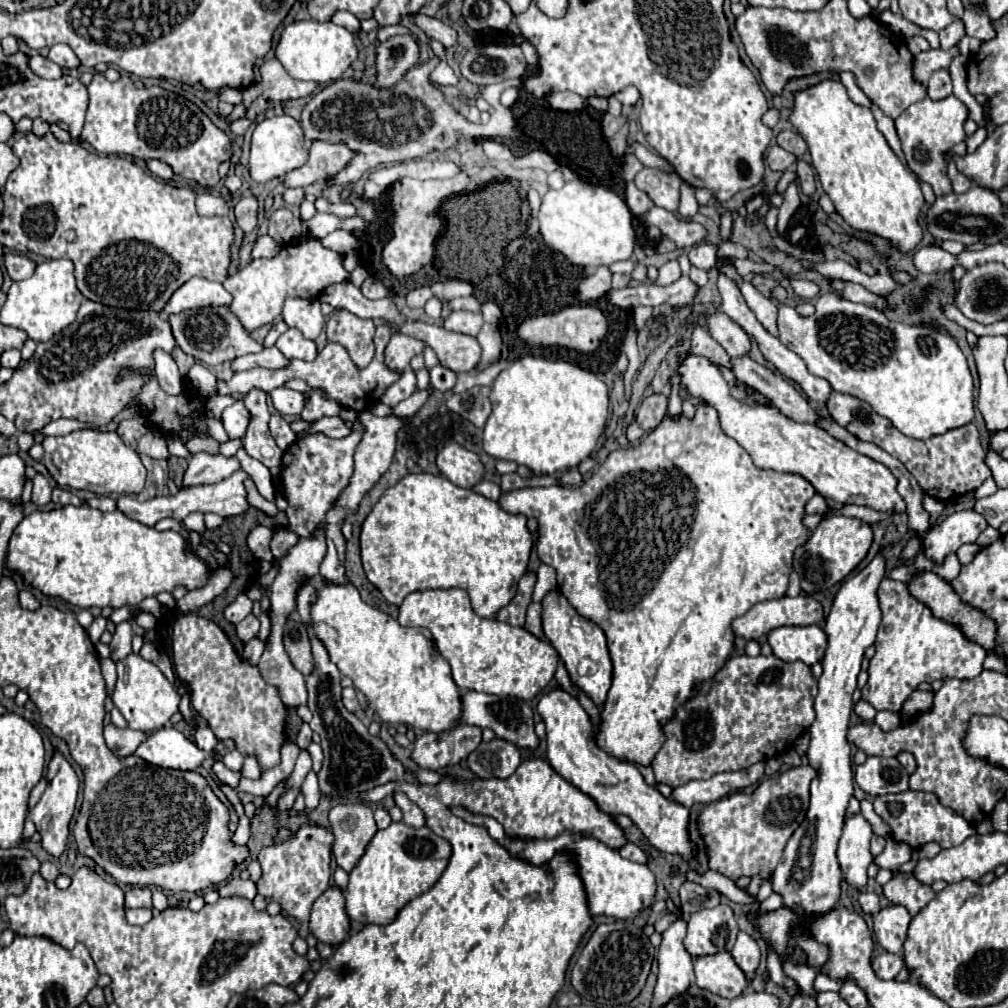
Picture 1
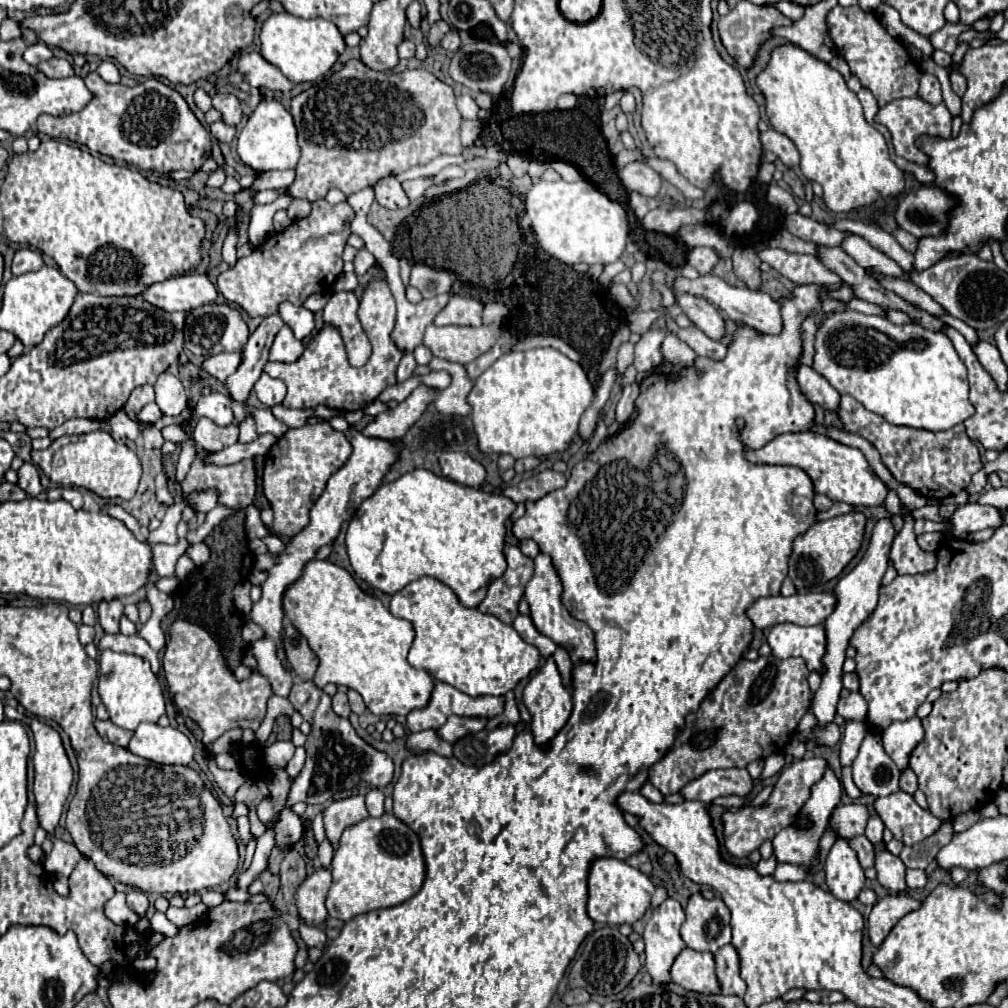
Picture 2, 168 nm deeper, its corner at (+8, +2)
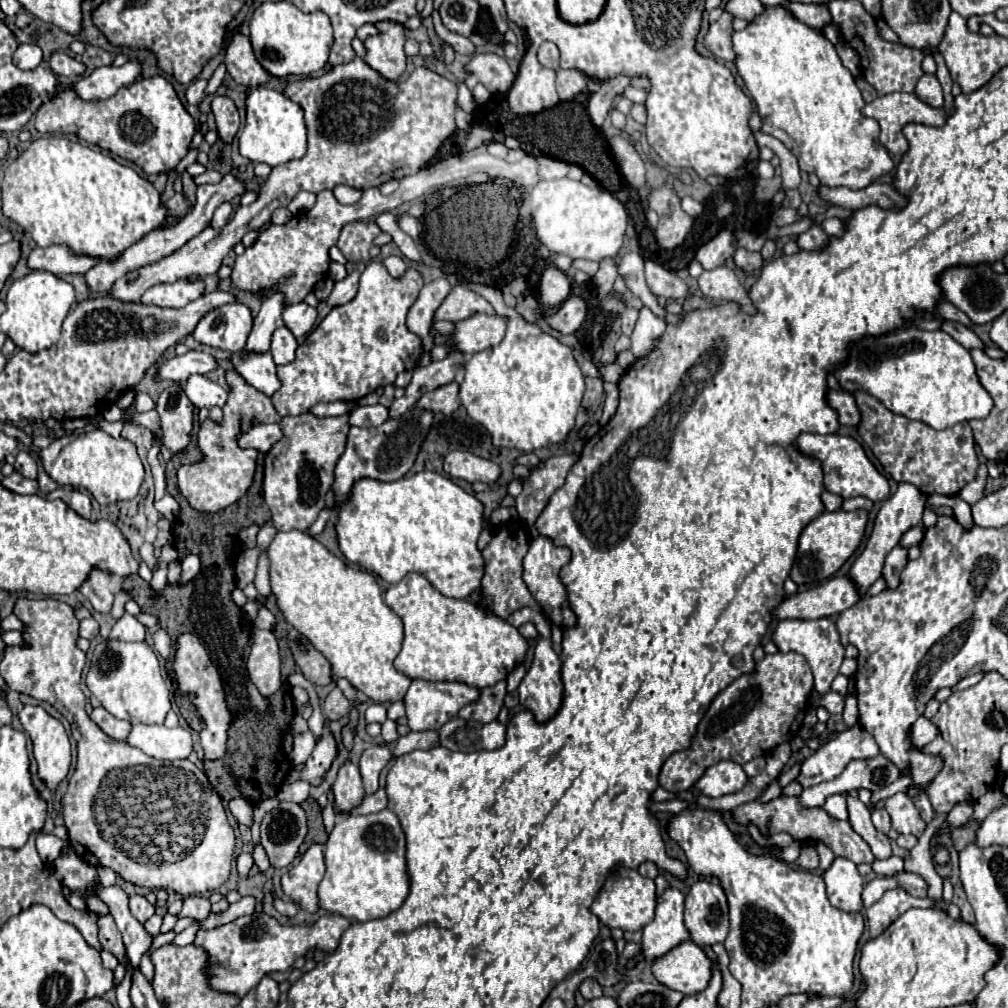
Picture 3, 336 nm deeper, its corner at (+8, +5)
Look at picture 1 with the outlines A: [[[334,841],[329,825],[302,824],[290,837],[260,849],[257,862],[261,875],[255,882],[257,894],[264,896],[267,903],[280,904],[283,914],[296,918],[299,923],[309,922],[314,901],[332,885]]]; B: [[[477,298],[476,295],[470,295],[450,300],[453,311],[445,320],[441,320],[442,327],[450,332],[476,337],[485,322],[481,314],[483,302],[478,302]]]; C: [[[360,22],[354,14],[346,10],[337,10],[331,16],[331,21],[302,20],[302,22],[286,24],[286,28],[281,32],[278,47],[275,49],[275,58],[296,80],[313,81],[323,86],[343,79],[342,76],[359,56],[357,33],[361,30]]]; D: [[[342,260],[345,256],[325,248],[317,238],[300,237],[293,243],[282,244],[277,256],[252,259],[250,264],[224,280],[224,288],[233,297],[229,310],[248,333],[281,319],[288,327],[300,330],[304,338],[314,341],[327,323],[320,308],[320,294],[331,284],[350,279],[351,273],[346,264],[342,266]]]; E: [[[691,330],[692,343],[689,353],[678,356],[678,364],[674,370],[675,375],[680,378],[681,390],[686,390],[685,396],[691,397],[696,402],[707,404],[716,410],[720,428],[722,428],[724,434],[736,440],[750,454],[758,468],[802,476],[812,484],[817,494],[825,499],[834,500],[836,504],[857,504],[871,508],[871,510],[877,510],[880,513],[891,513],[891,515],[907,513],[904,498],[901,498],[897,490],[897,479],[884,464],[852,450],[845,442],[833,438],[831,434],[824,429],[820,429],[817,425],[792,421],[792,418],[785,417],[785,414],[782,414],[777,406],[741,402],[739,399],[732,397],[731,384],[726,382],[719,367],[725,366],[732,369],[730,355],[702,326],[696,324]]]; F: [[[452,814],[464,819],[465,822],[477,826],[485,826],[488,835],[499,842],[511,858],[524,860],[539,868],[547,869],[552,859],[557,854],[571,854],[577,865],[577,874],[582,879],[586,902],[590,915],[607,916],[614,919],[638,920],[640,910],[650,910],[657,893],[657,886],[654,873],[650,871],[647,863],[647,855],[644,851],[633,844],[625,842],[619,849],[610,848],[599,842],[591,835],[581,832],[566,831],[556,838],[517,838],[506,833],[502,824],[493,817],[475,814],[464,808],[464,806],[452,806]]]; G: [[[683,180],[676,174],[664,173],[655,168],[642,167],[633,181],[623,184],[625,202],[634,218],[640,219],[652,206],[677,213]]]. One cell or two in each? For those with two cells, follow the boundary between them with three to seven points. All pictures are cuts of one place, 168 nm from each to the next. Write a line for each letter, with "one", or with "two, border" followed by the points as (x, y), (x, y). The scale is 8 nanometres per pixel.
A: one
B: two, border (453, 311), (463, 309), (480, 313)
C: two, border (331, 21), (337, 25), (343, 25), (356, 35)
D: two, border (318, 297), (289, 296), (282, 304), (281, 318)
E: two, border (689, 353), (705, 355), (719, 365)
F: two, border (618, 849), (617, 851), (622, 856), (645, 864)
G: two, border (633, 180), (635, 185), (654, 204)

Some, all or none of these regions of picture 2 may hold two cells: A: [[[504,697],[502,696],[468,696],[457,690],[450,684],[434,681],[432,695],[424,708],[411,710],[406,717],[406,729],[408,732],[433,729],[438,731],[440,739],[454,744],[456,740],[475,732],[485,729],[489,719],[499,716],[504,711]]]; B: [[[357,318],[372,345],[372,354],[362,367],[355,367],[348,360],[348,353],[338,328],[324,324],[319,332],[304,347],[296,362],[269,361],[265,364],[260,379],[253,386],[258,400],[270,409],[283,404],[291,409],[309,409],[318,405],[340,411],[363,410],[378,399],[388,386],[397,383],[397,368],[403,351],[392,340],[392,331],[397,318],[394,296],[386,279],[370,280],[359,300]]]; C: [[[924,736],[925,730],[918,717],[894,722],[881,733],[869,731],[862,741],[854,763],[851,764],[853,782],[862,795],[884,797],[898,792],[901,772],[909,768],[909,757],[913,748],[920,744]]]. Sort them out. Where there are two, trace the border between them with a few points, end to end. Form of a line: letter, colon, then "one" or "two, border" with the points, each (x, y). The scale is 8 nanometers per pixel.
A: two, border (488, 719), (482, 716), (453, 714), (438, 730)
B: two, border (264, 371), (272, 377), (278, 378), (285, 385), (286, 393), (282, 403)
C: two, border (881, 733), (880, 738), (884, 751), (900, 772)

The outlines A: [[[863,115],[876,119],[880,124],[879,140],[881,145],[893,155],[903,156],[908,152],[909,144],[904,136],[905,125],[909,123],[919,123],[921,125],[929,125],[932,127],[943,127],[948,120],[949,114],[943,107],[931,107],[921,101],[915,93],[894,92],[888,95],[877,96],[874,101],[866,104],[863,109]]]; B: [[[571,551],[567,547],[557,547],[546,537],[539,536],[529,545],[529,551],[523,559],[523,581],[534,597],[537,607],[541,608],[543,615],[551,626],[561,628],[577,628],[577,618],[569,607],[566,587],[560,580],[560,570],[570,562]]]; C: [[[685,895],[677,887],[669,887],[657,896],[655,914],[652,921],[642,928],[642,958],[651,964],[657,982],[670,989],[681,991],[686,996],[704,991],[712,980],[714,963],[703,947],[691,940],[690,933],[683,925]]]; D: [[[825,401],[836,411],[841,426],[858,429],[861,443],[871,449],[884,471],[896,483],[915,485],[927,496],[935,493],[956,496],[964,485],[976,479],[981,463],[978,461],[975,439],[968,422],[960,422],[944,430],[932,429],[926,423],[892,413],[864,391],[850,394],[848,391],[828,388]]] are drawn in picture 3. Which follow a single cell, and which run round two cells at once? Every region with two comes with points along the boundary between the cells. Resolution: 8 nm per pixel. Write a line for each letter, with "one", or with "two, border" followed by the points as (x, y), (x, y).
A: one
B: one
C: two, border (690, 940), (687, 939), (680, 942), (659, 956), (651, 964)
D: two, border (853, 394), (855, 406), (860, 413), (857, 427)

